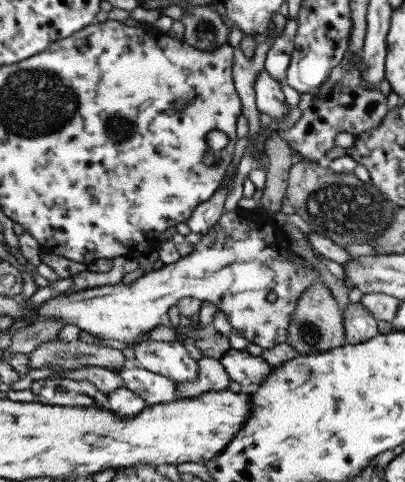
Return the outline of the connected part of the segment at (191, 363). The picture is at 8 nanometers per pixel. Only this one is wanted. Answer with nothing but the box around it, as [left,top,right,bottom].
[135,338,200,383]

